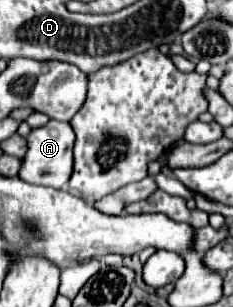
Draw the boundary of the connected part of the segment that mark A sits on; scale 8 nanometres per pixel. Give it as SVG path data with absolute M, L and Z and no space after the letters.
M49 120L45 126L31 130L27 136L29 150L25 152L25 158L21 162L21 174L19 178L29 184L39 186L51 186L51 188L65 188L65 184L71 178L73 172L73 144L75 144L75 132L69 122Z

